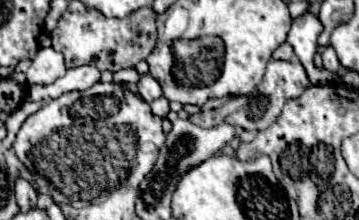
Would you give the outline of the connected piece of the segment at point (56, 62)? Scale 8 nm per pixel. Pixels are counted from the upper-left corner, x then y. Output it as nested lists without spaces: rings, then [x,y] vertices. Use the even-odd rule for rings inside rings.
[[[48,47],[48,49],[40,49],[36,53],[30,69],[26,71],[26,79],[28,79],[30,85],[32,83],[34,85],[50,85],[58,77],[62,77],[62,73],[66,73],[62,53],[58,53],[52,47]]]

